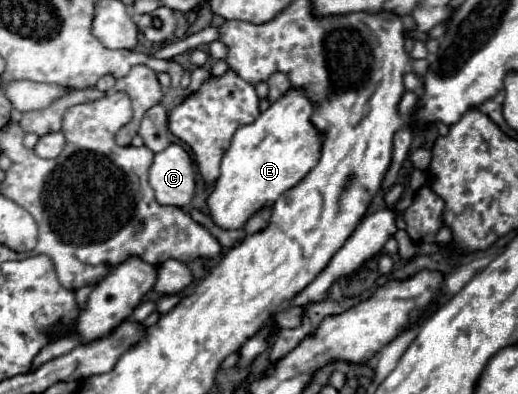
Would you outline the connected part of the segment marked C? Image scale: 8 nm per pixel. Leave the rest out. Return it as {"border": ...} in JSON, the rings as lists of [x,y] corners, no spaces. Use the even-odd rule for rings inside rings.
{"border":[[[175,143],[155,153],[149,169],[149,185],[161,205],[189,205],[195,193],[195,167],[189,153]]]}

